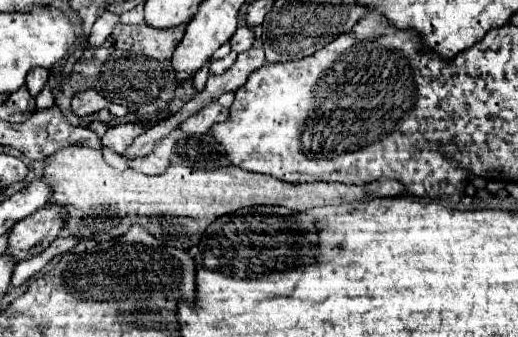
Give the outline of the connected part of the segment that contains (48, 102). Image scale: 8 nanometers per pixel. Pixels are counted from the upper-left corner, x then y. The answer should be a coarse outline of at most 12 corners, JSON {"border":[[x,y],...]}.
{"border":[[49,85],[35,97],[37,111],[53,107],[55,99]]}

